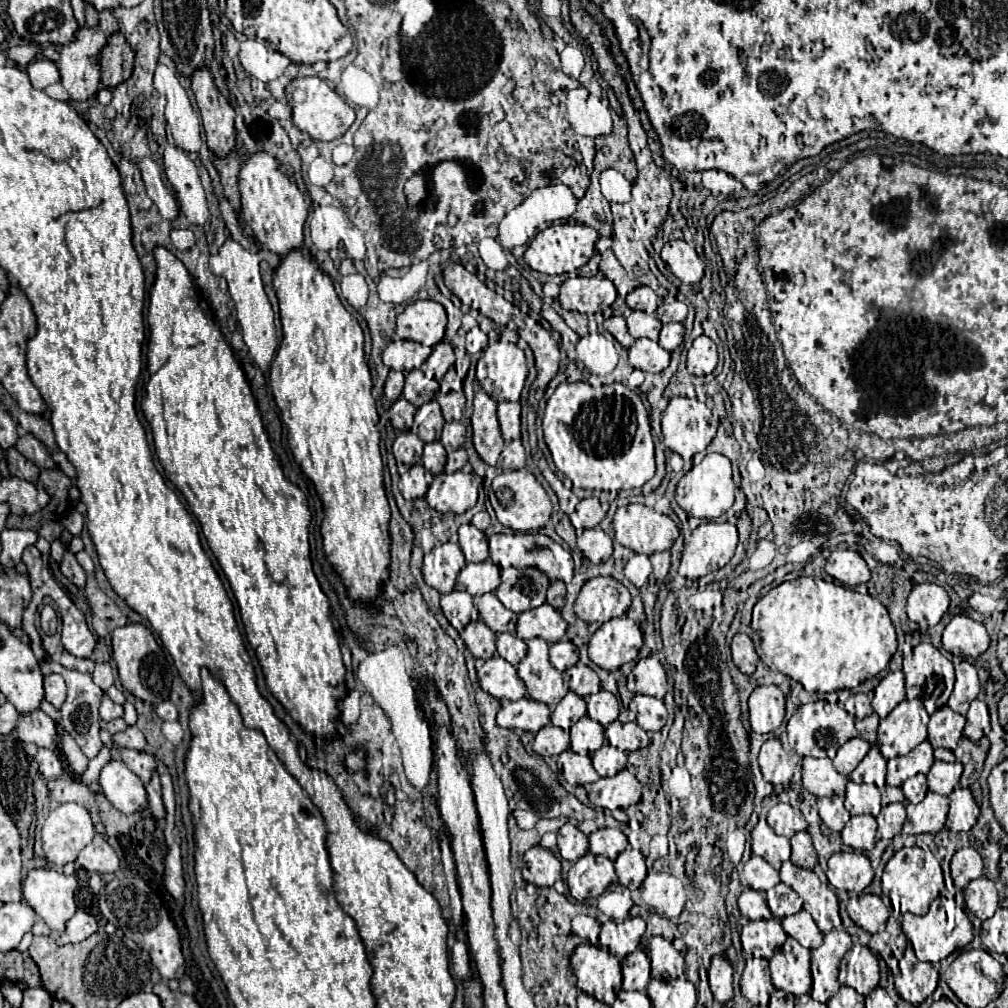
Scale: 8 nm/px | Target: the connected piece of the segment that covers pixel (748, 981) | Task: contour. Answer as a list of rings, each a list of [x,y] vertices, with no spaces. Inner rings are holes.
[[[747,954],[745,970],[741,976],[741,992],[743,996],[755,1006],[767,1006],[775,986],[769,978],[769,965],[767,958],[755,958]]]

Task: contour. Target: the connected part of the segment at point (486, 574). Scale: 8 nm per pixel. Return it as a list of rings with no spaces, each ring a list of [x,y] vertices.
[[[485,560],[481,564],[467,564],[457,578],[457,590],[465,590],[471,596],[493,592],[499,584],[499,568],[491,560]]]

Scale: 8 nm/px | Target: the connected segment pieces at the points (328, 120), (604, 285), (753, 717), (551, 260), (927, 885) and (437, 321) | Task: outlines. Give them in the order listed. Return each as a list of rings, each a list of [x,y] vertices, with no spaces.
[[[301,76],[301,78],[293,78],[287,86],[285,86],[285,96],[287,102],[293,110],[293,124],[301,130],[307,132],[313,140],[335,140],[341,138],[347,128],[355,122],[355,112],[349,104],[345,104],[345,100],[327,86],[325,80],[317,78],[317,76]]]
[[[569,276],[559,290],[559,304],[565,310],[583,314],[605,312],[615,302],[615,284],[605,276]]]
[[[757,686],[749,696],[749,722],[753,732],[769,734],[785,718],[785,694],[777,686]]]
[[[555,222],[543,232],[539,232],[527,246],[523,258],[525,262],[543,274],[573,274],[577,268],[581,268],[595,252],[595,240],[599,238],[597,230],[593,230],[587,224],[571,224],[571,222]]]
[[[911,846],[911,848],[901,848],[887,862],[883,876],[881,876],[881,886],[883,886],[885,896],[893,900],[897,896],[897,904],[901,912],[925,914],[929,910],[929,904],[939,896],[941,888],[945,888],[945,882],[943,882],[943,872],[941,872],[937,858],[929,850]]]
[[[415,300],[397,316],[397,336],[425,346],[443,340],[447,328],[445,308],[433,300]]]

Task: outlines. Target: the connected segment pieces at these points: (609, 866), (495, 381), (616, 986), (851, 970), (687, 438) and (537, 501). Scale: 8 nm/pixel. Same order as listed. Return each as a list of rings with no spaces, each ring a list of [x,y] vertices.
[[[585,854],[579,858],[569,874],[567,874],[567,886],[575,900],[587,900],[601,896],[612,883],[617,883],[614,863],[601,856],[601,860],[593,854]]]
[[[495,342],[483,352],[487,364],[487,378],[493,388],[489,392],[497,402],[517,402],[527,380],[527,360],[517,344]]]
[[[581,944],[571,956],[577,988],[609,1006],[621,990],[621,964],[617,956],[593,944]]]
[[[853,946],[841,960],[838,981],[867,996],[879,984],[877,956],[865,946]]]
[[[685,396],[671,398],[669,406],[661,418],[663,426],[663,444],[681,454],[689,462],[697,452],[703,452],[713,440],[719,422],[713,420],[711,410],[695,400]]]
[[[527,468],[507,470],[507,472],[499,474],[493,480],[493,492],[495,492],[499,504],[503,506],[503,510],[497,510],[497,520],[503,526],[509,526],[517,532],[533,532],[547,524],[547,520],[551,516],[551,500],[547,496],[545,488],[535,480],[535,476]]]

